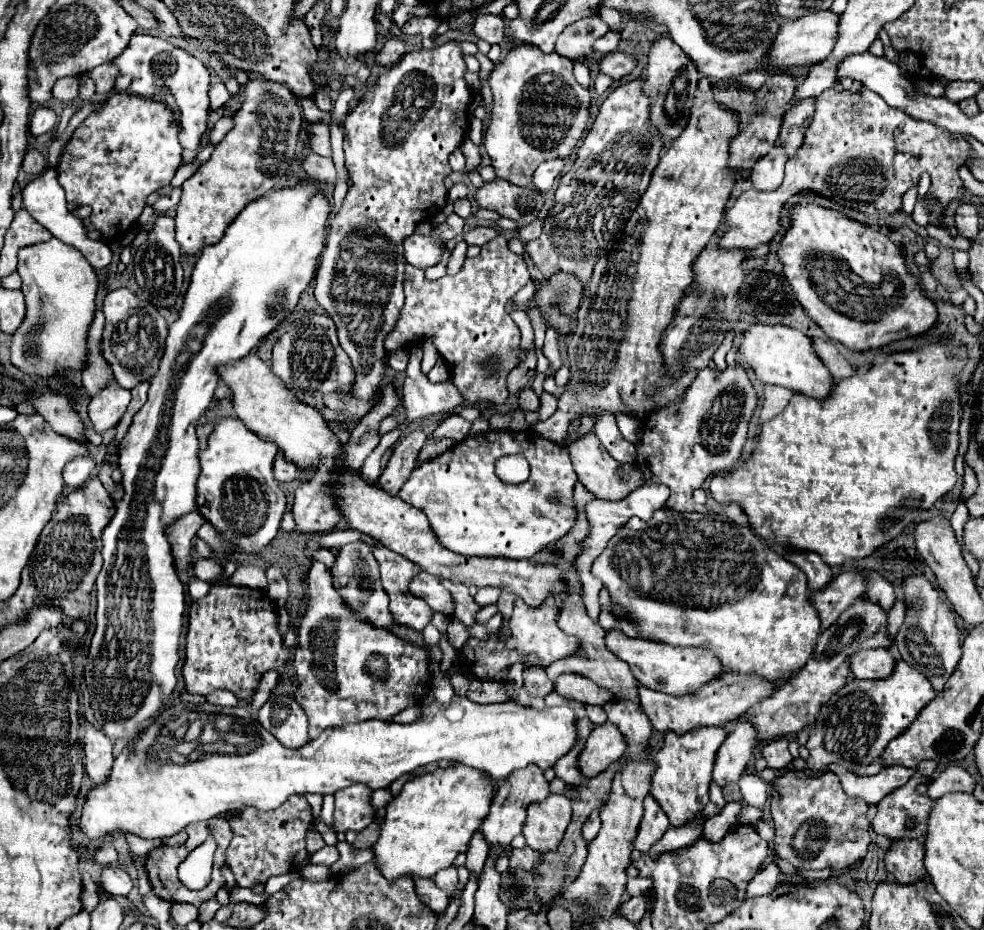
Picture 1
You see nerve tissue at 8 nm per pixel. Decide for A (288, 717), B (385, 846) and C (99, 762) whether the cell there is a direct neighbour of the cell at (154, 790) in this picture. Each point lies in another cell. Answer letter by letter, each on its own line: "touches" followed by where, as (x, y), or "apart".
A: touches (285, 745)
B: touches (469, 765)
C: touches (108, 777)

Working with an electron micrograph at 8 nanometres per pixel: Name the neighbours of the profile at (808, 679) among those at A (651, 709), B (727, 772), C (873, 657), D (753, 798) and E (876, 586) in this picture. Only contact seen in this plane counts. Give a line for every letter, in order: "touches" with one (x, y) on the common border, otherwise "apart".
A: touches (750, 706)
B: touches (753, 728)
C: touches (859, 651)
D: apart
E: touches (876, 605)

